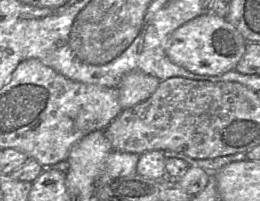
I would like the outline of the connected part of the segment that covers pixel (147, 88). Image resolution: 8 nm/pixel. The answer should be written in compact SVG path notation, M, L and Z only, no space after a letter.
M142 71L127 73L117 87L121 108L125 110L147 100L157 89L160 81L157 77Z

